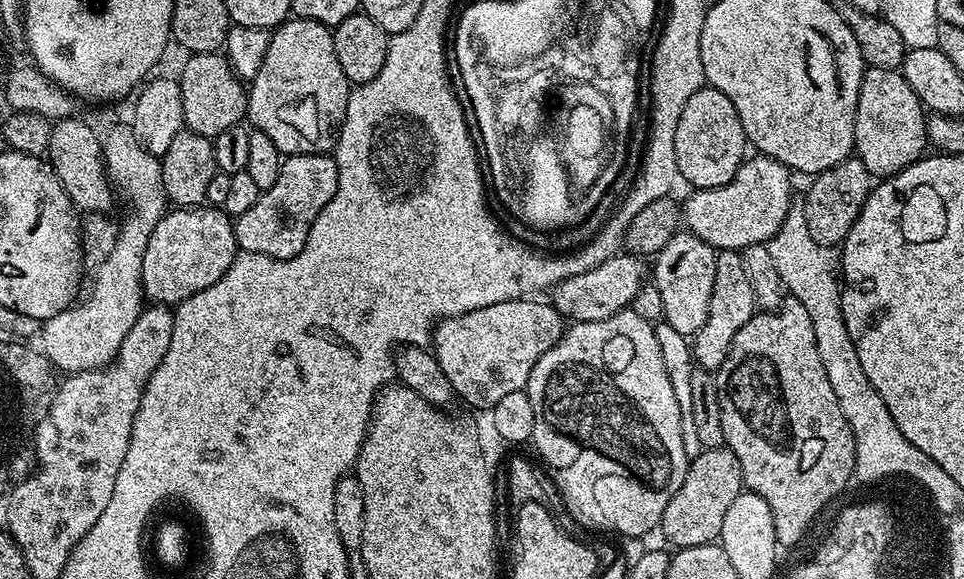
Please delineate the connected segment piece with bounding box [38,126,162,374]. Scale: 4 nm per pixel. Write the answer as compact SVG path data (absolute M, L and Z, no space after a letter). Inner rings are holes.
M131 126L118 130L110 130L102 144L107 163L111 164L112 173L119 182L130 186L130 195L141 205L133 213L132 219L125 224L124 234L120 236L119 247L109 257L100 273L100 282L96 287L96 296L78 312L70 307L63 314L54 314L54 318L43 321L40 332L39 347L42 349L53 369L61 373L89 372L111 364L116 358L116 352L122 346L126 334L130 334L130 326L139 318L142 303L145 299L144 290L140 286L142 274L142 237L152 231L155 226L157 207L148 206L151 200L161 199L160 157L151 156L137 138Z

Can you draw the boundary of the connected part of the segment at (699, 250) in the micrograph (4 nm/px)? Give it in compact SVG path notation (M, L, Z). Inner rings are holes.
M681 230L676 232L674 238L670 238L670 242L666 242L666 246L662 246L662 250L654 257L656 265L653 268L651 265L650 276L656 285L659 297L662 298L664 307L662 320L663 323L674 326L678 334L692 338L698 330L702 330L702 326L706 326L706 314L710 314L710 294L714 294L716 253L717 249L711 248L706 241L695 236L693 232Z

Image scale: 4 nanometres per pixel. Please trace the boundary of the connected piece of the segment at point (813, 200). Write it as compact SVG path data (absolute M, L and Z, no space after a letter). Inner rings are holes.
M849 158L838 162L838 166L830 166L830 170L817 172L809 184L812 185L804 196L802 207L806 214L806 226L814 237L814 242L827 248L843 245L866 198L873 190L874 177L870 174L870 170L866 170L866 166L862 166L860 160Z

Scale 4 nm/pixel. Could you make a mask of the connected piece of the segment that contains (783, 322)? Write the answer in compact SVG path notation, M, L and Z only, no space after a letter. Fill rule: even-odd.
M788 298L775 310L760 310L734 334L730 354L715 373L718 406L722 406L724 443L742 466L744 488L770 506L777 545L796 544L808 532L816 515L843 490L856 471L854 434L834 398L830 378L822 370L814 342L814 322L802 302Z

